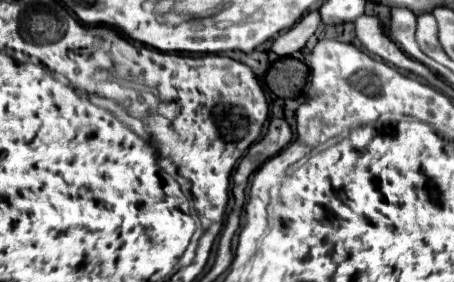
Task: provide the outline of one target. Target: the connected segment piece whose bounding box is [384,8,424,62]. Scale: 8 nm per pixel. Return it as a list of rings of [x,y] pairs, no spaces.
[[[392,8],[390,10],[390,22],[384,26],[386,34],[392,38],[392,42],[410,58],[424,60],[424,52],[418,48],[414,40],[416,30],[416,14],[412,14],[408,8]]]

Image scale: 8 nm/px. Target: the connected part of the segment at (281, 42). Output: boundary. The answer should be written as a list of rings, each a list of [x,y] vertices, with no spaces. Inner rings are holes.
[[[310,10],[308,14],[302,16],[302,20],[290,28],[288,32],[280,34],[274,44],[272,44],[272,52],[276,52],[278,56],[290,56],[294,52],[298,52],[300,48],[304,48],[306,40],[316,32],[320,24],[320,14],[318,10]]]

